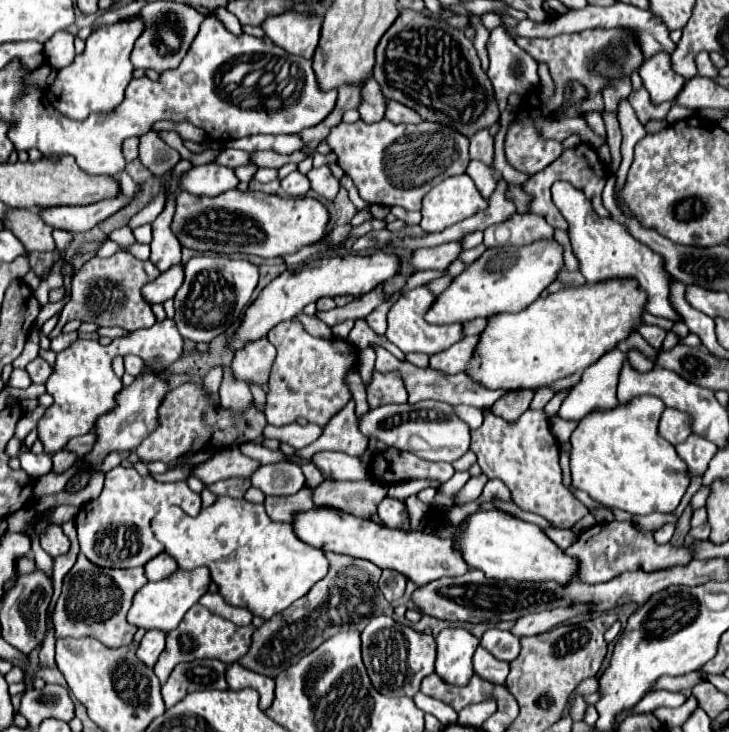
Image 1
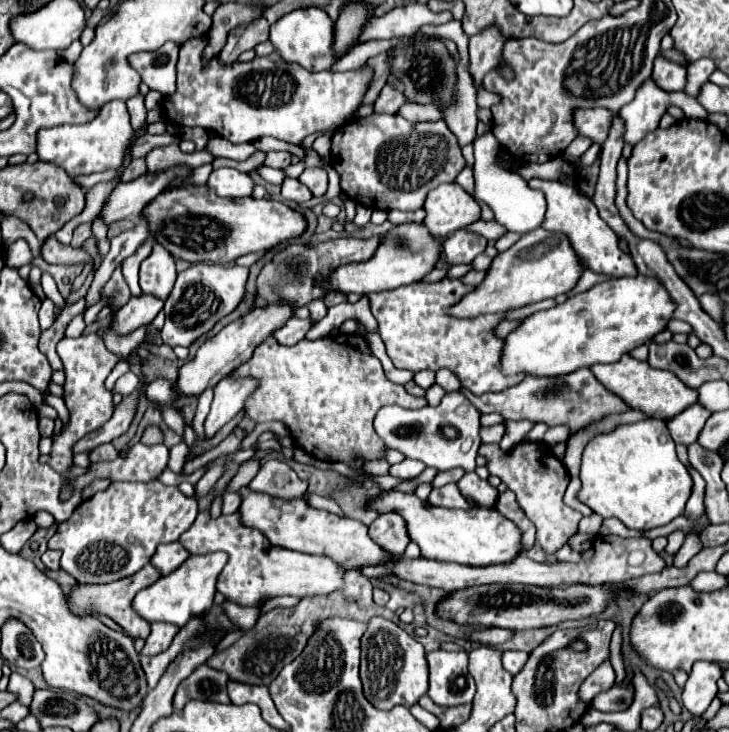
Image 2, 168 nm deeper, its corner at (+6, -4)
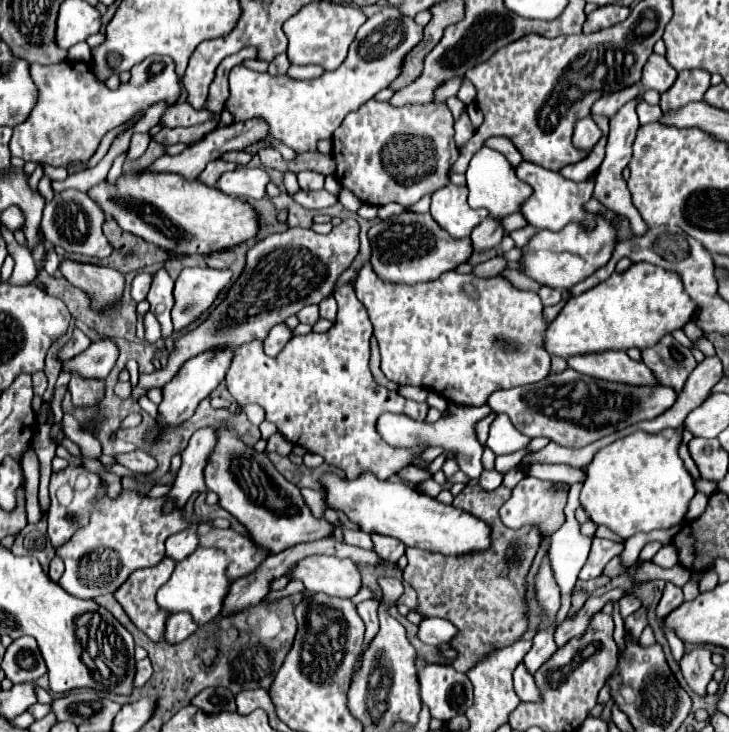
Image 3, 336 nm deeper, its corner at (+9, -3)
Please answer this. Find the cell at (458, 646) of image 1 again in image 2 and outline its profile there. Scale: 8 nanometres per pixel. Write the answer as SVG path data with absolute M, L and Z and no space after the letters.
M437 649L427 655L429 691L433 703L441 707L457 707L471 703L475 697L475 681L467 671L465 651Z

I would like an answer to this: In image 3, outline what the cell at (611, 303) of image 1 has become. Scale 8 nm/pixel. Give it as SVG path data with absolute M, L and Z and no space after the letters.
M648 262L632 264L626 272L614 272L608 280L570 298L558 316L548 322L542 346L550 356L564 360L576 354L594 354L604 350L648 348L664 334L682 328L694 312L694 302L684 292L678 274L652 266Z

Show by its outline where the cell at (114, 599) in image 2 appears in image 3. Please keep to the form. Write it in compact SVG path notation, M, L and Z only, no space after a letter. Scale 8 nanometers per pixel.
M162 558L156 566L150 566L150 568L144 568L144 570L134 570L132 578L128 578L128 582L124 582L124 586L120 586L120 590L116 590L116 594L114 594L114 598L124 608L124 612L134 622L134 626L138 630L142 630L148 638L152 638L152 642L158 642L162 638L164 622L166 622L166 616L168 616L168 612L160 612L160 608L154 602L154 596L156 596L158 588L170 578L174 566L176 566L174 560Z

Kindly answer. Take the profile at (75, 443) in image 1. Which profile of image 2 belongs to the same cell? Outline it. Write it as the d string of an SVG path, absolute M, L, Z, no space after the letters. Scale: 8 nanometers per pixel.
M105 443L105 445L99 445L91 451L91 461L93 463L101 463L101 461L113 461L119 457L119 451L111 445L111 443Z

